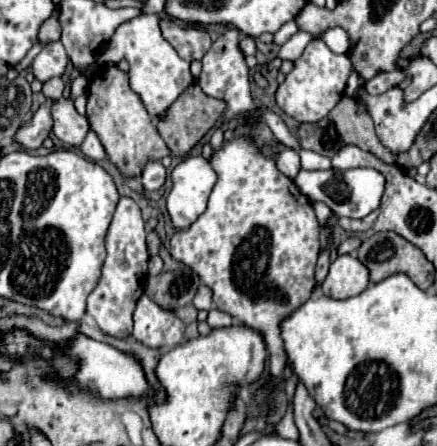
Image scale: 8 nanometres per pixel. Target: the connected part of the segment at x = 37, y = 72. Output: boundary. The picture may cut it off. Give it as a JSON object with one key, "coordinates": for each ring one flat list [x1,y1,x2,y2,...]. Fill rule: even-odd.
{"coordinates":[[56,41,56,43,44,45,42,51,36,55,32,63,32,73,38,81,44,83,52,77,62,77,62,73,66,71,66,65,68,65,66,49,60,41]]}

